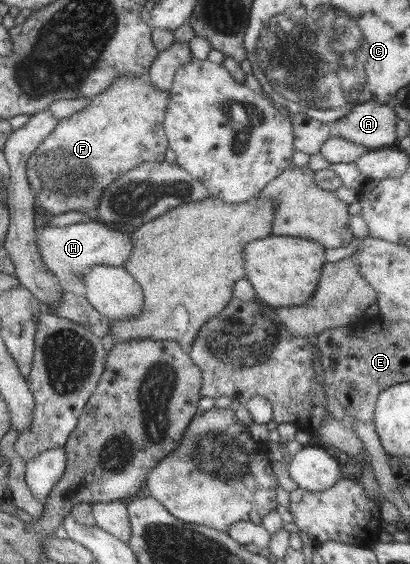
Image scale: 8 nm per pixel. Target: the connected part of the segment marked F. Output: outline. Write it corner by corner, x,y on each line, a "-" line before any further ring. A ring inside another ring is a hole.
145,75
117,76
103,92
89,99
89,104
79,112
59,119
57,126
42,139
26,161
26,180
33,190
37,206
41,206
48,215
77,210
92,216
99,203
98,198
113,180
143,162
164,161
168,142
162,124
169,95
169,91
163,92
151,86

